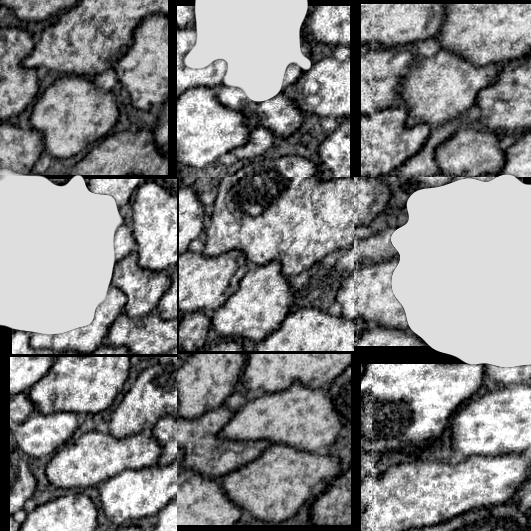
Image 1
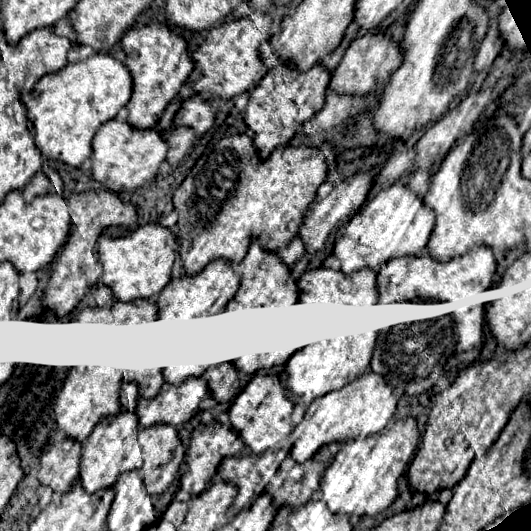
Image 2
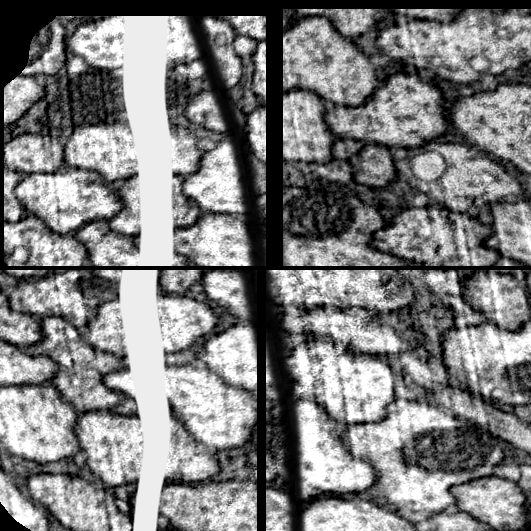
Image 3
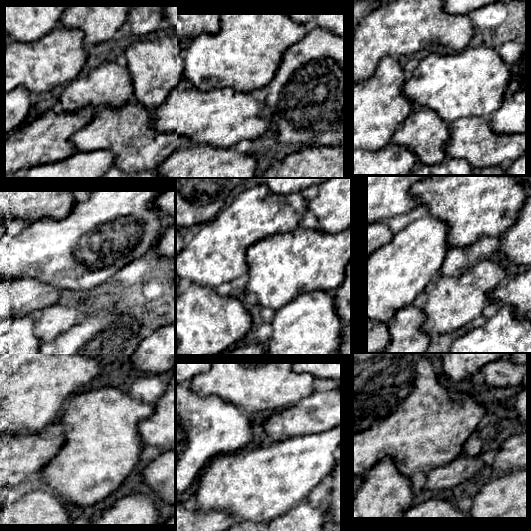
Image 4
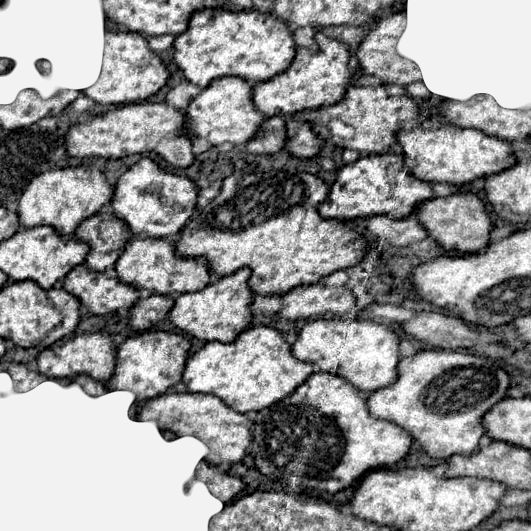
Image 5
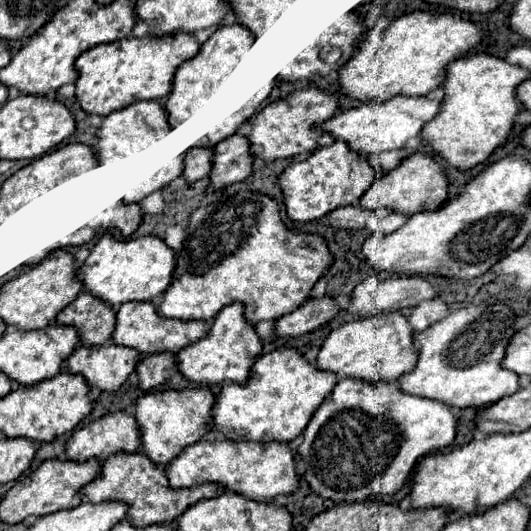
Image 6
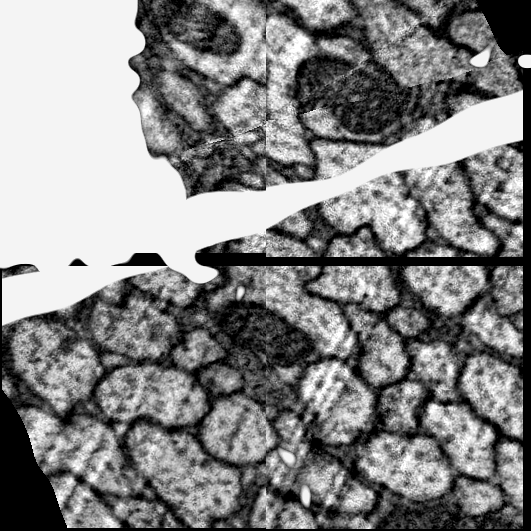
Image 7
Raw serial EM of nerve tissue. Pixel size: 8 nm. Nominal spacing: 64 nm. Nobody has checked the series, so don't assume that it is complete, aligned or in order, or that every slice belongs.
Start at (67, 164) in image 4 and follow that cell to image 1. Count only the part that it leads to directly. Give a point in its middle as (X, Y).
(133, 494)

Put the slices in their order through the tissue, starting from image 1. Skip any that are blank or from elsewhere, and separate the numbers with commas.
1, 3, 2, 5, 7, 6, 4

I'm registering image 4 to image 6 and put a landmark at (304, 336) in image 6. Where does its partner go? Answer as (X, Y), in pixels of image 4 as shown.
(465, 484)

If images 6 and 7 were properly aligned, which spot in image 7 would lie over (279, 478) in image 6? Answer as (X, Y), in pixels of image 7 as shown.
(446, 171)

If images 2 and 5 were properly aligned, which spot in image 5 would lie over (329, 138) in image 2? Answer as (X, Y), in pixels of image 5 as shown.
(391, 243)

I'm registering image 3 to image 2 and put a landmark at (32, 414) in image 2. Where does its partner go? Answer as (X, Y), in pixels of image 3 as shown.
(65, 106)

